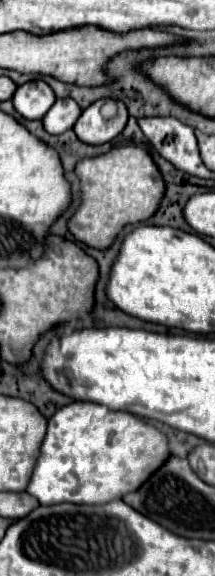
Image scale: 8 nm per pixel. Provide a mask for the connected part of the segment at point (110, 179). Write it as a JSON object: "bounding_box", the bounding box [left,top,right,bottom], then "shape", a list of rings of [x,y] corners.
{"bounding_box":[68,146,166,250],"shape":[[[138,146],[112,148],[102,156],[84,158],[76,164],[76,174],[82,184],[82,206],[68,222],[68,228],[80,242],[98,250],[110,248],[126,224],[152,218],[166,192],[164,178],[152,156]]]}

